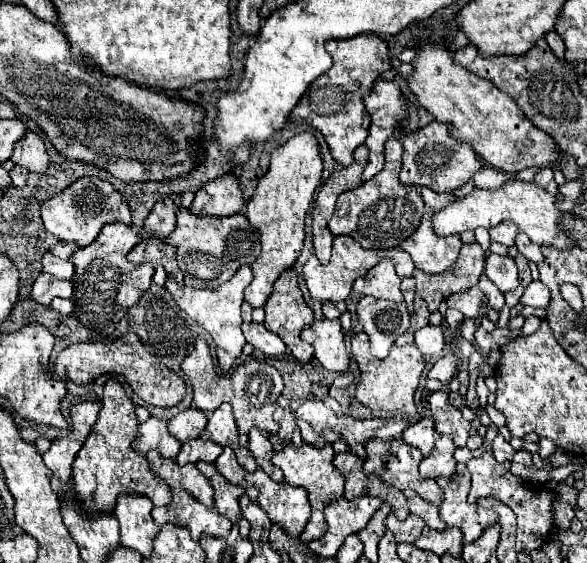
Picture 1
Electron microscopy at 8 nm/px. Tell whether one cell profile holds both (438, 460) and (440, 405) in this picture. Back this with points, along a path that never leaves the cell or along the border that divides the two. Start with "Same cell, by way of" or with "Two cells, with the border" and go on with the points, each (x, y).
Two cells, with the border (439, 435), (452, 436), (454, 444), (457, 447)

